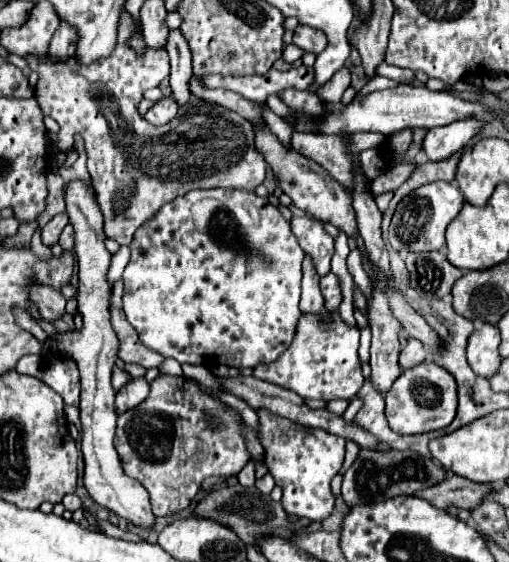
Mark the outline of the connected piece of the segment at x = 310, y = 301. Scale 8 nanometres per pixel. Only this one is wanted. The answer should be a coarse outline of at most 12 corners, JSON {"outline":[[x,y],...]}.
{"outline":[[309,255],[303,259],[301,311],[327,317],[319,275]]}

